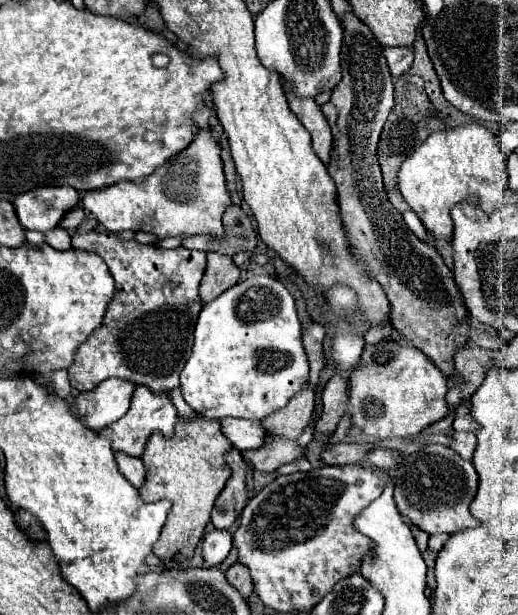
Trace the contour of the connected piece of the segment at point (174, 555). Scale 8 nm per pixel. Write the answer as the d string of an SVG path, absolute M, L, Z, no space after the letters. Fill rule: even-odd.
M203 416L177 420L175 434L171 438L163 436L161 432L149 436L141 456L147 468L147 480L139 488L139 496L145 502L159 502L167 498L173 504L167 524L159 536L159 544L155 544L155 556L161 558L167 568L177 568L183 560L193 556L193 550L211 520L215 500L231 478L231 468L225 462L225 454L231 448L233 444L221 432L221 422L207 420Z

